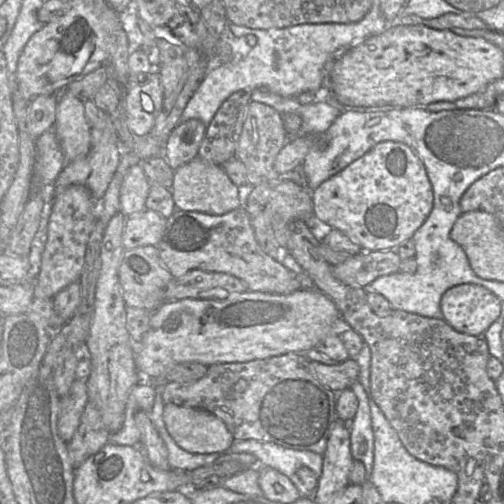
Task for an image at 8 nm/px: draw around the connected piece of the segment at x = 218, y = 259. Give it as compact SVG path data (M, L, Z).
M244 204L222 215L176 209L168 218L163 236L156 246L161 260L174 278L200 269L238 277L250 291L289 294L302 289L298 273L263 251Z

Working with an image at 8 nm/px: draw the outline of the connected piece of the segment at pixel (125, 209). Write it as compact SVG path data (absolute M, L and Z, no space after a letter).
M141 164L133 165L127 172L120 189L120 211L128 216L145 209L150 183Z

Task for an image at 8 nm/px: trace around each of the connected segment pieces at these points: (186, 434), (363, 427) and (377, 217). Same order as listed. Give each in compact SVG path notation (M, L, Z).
M168 403L163 417L173 439L189 452L223 452L236 441L224 421L206 409Z
M358 380L352 384L351 389L358 399L357 412L351 422L351 455L355 461L363 462L368 480L374 463L374 433L371 409L366 392Z
M385 141L375 145L369 152L364 154L362 157L352 162L346 168L344 168L339 173L330 177L324 181L316 189L312 190L312 200L314 207L314 216L319 220L329 224L333 229L337 229L348 236L354 243L360 246L362 252L372 252L372 251L387 251L396 250L397 247L412 239L415 232L421 227L421 225L428 218L431 210L433 208L434 196L433 189L426 173L426 169L420 160L420 158L414 153L414 151L404 143Z

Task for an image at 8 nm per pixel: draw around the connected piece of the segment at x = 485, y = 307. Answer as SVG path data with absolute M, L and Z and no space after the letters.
M476 284L448 289L440 301L442 319L454 330L471 336L483 335L501 314L502 301Z

